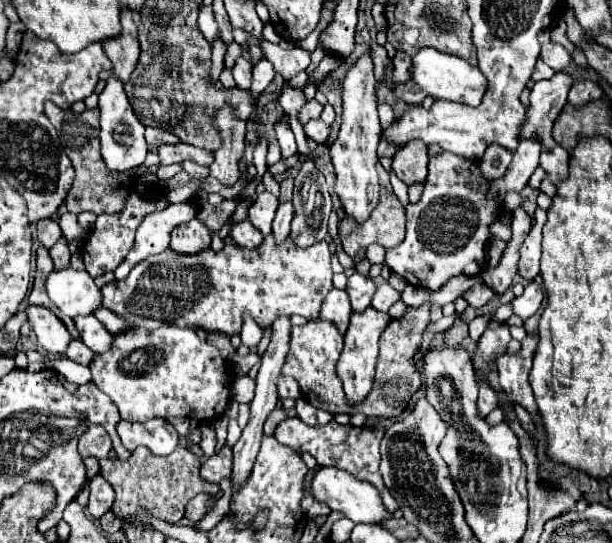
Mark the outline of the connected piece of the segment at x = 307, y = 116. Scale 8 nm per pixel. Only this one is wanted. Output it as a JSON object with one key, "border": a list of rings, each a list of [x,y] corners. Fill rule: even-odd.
{"border":[[[315,98],[309,100],[309,102],[301,108],[301,112],[299,112],[299,122],[305,124],[305,122],[309,122],[311,118],[319,118],[321,110],[323,110],[323,104],[319,104]]]}

